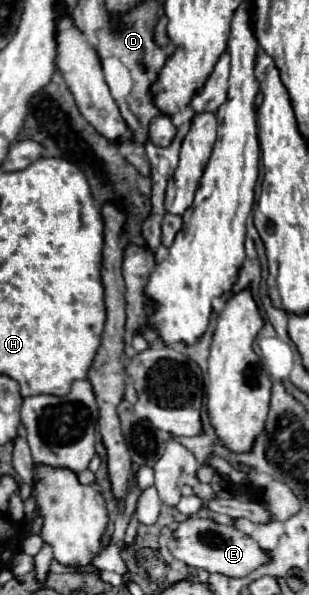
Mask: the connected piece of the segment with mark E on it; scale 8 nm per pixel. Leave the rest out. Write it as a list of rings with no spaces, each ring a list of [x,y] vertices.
[[[190,517],[182,521],[180,527],[172,533],[168,549],[174,555],[174,559],[184,561],[190,567],[202,567],[208,573],[220,573],[232,579],[246,577],[248,573],[256,571],[260,565],[266,565],[270,561],[270,555],[250,535],[238,531],[232,525],[220,525],[212,519],[200,517]]]

